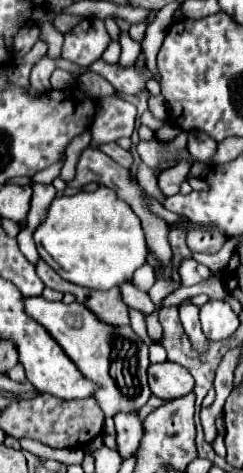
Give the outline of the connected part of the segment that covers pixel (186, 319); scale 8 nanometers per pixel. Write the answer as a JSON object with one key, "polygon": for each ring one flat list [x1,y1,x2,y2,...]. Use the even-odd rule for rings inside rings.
{"polygon":[[186,297,180,305,178,305,178,311,180,311,180,323,184,327,184,331,188,333,194,349,198,351,206,351,208,347,208,339,204,337,202,329,200,329,200,321,198,321,198,307,190,301,190,297]]}

